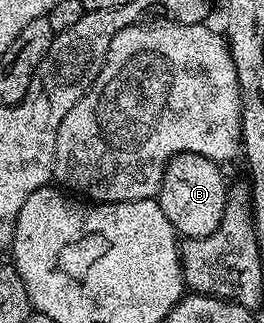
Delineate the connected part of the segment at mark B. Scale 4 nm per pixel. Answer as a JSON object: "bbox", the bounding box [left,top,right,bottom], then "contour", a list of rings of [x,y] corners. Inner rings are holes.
{"bbox":[158,151,230,239],"contour":[[[185,151],[181,155],[175,155],[166,165],[160,182],[158,202],[162,213],[170,217],[170,225],[174,225],[177,236],[201,239],[210,237],[210,233],[218,229],[230,194],[230,188],[224,184],[224,175],[220,171],[223,171],[221,164],[198,153]]]}

